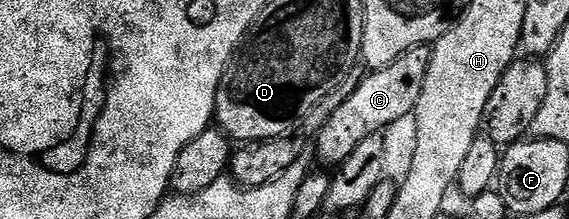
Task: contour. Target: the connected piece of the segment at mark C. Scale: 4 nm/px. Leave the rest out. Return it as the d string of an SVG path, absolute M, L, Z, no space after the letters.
M419 46L398 56L398 60L394 60L394 64L386 68L365 73L358 88L354 88L342 108L338 108L338 112L334 112L334 116L330 116L319 134L315 135L315 157L319 161L321 158L331 168L339 168L348 159L350 152L354 152L354 148L358 148L358 144L366 140L366 136L387 131L387 126L402 121L407 114L409 117L416 109L418 96L422 96L422 84L426 80L431 59L431 49L428 46Z

